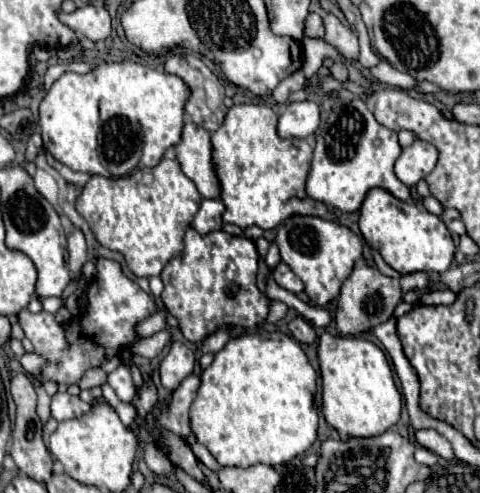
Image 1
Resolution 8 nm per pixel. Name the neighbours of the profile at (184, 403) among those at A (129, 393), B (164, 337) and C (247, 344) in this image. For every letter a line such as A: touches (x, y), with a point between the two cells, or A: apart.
A: apart
B: apart
C: touches (193, 401)

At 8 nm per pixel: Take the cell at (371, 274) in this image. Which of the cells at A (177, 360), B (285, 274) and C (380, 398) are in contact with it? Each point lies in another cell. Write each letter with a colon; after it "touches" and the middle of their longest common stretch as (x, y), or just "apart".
A: apart
B: apart
C: touches (348, 335)

